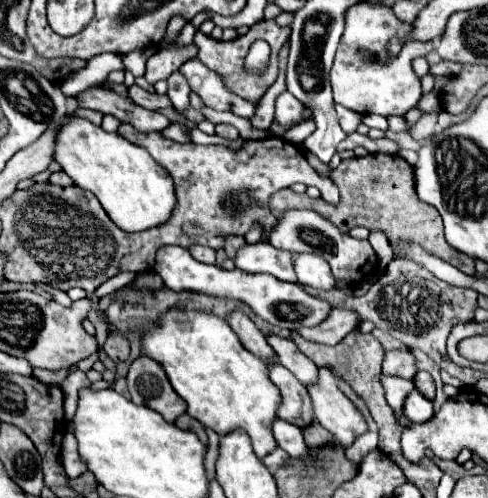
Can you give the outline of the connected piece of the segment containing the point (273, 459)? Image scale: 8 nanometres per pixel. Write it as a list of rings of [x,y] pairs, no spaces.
[[[277,448],[275,452],[271,452],[271,454],[267,454],[267,458],[263,460],[263,464],[265,466],[283,466],[283,462],[287,462],[289,460],[289,454],[285,454],[285,450],[281,450],[281,448]]]

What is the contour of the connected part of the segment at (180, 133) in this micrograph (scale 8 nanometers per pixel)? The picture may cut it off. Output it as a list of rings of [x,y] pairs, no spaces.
[[[171,124],[169,130],[163,130],[163,136],[171,138],[171,140],[177,140],[177,142],[191,142],[189,132],[181,124]]]

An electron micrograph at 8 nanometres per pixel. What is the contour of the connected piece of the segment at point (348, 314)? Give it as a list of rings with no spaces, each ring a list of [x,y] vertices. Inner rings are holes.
[[[335,308],[329,318],[315,326],[315,328],[299,328],[299,334],[309,342],[319,344],[339,344],[347,334],[355,332],[361,324],[361,316],[353,314],[353,310],[347,308]]]

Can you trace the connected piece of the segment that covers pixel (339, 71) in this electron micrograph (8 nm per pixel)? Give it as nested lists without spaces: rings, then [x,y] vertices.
[[[361,2],[351,6],[345,12],[345,32],[335,56],[335,64],[331,68],[331,88],[333,88],[335,102],[359,114],[379,114],[379,116],[401,114],[403,116],[407,110],[411,110],[423,94],[421,80],[413,72],[411,60],[417,56],[429,54],[433,50],[433,42],[407,42],[397,58],[387,60],[387,42],[391,38],[405,38],[409,32],[411,32],[411,26],[401,22],[397,16],[393,16],[393,10],[381,2]]]

